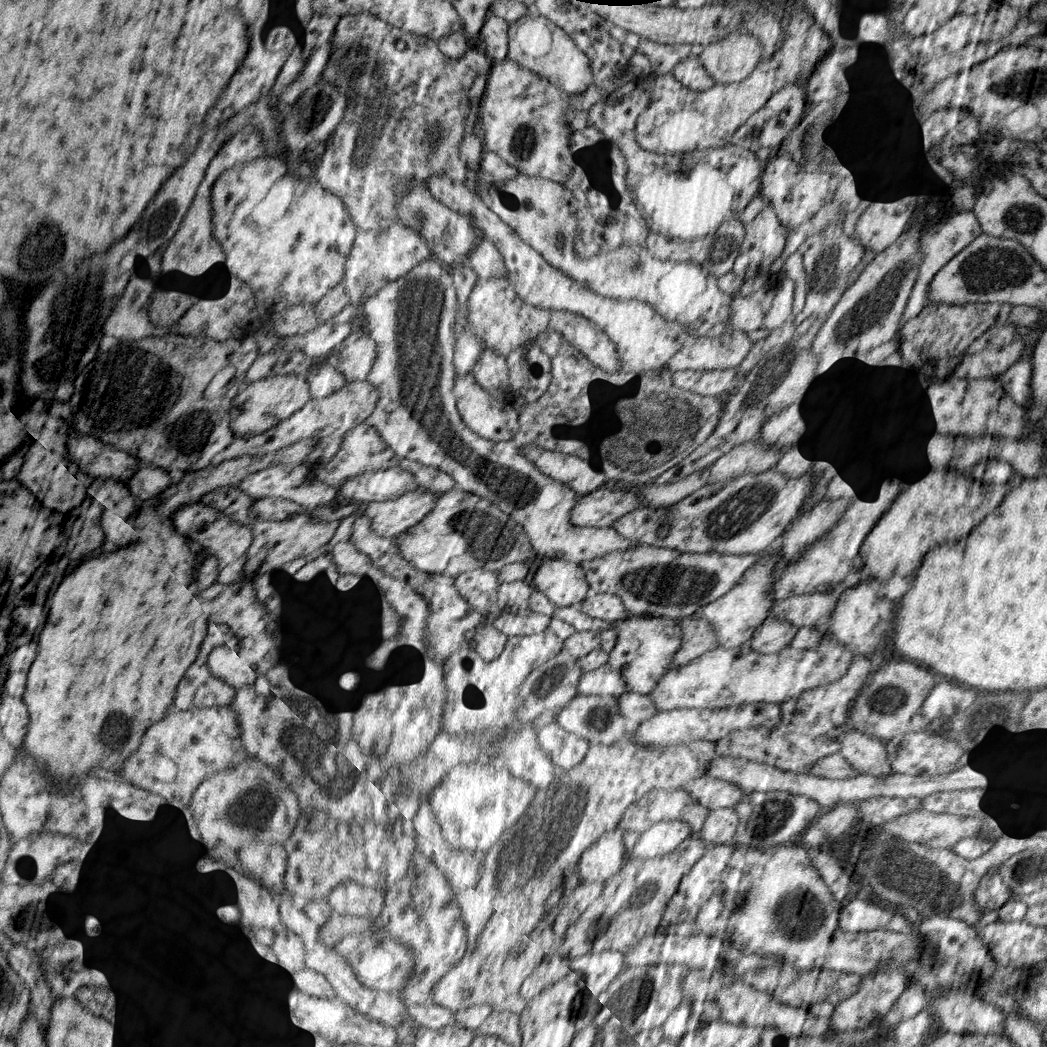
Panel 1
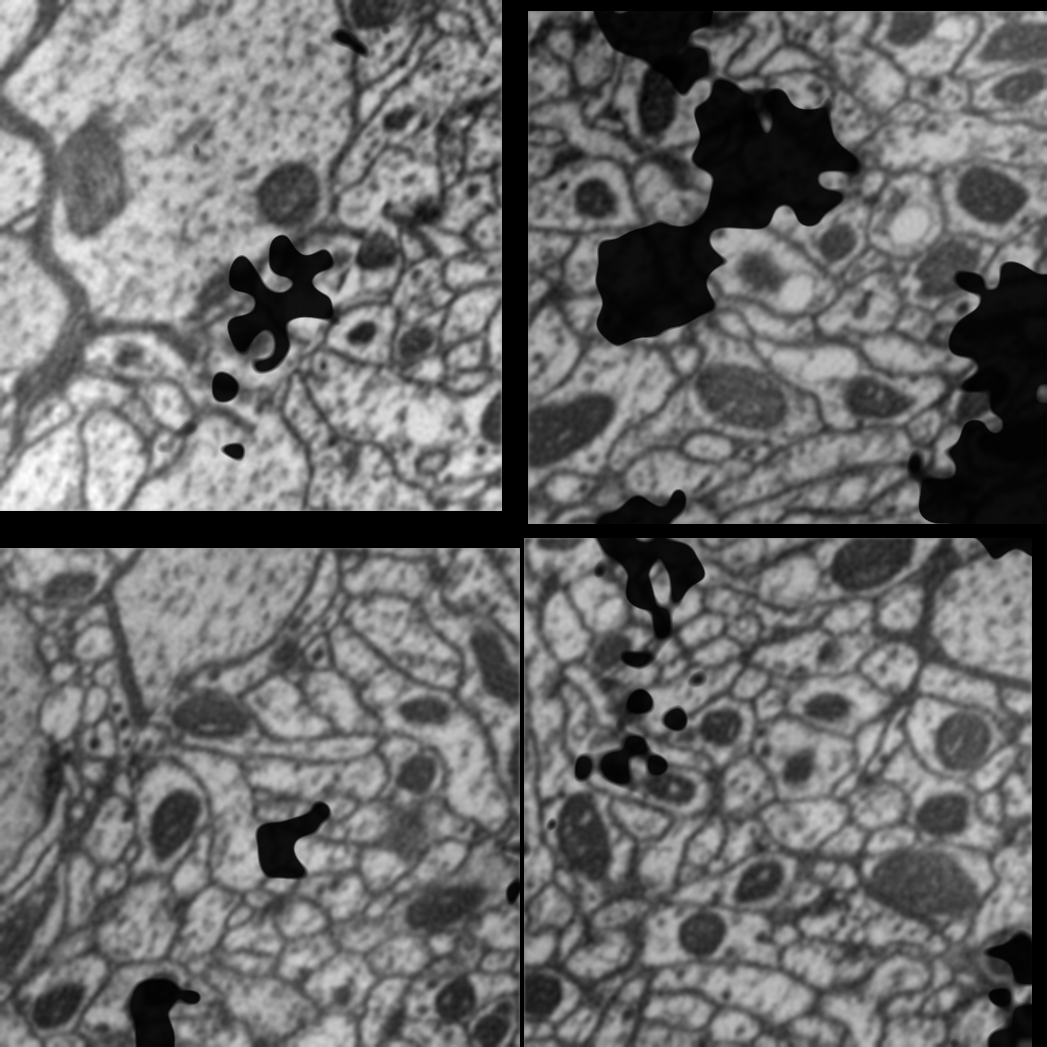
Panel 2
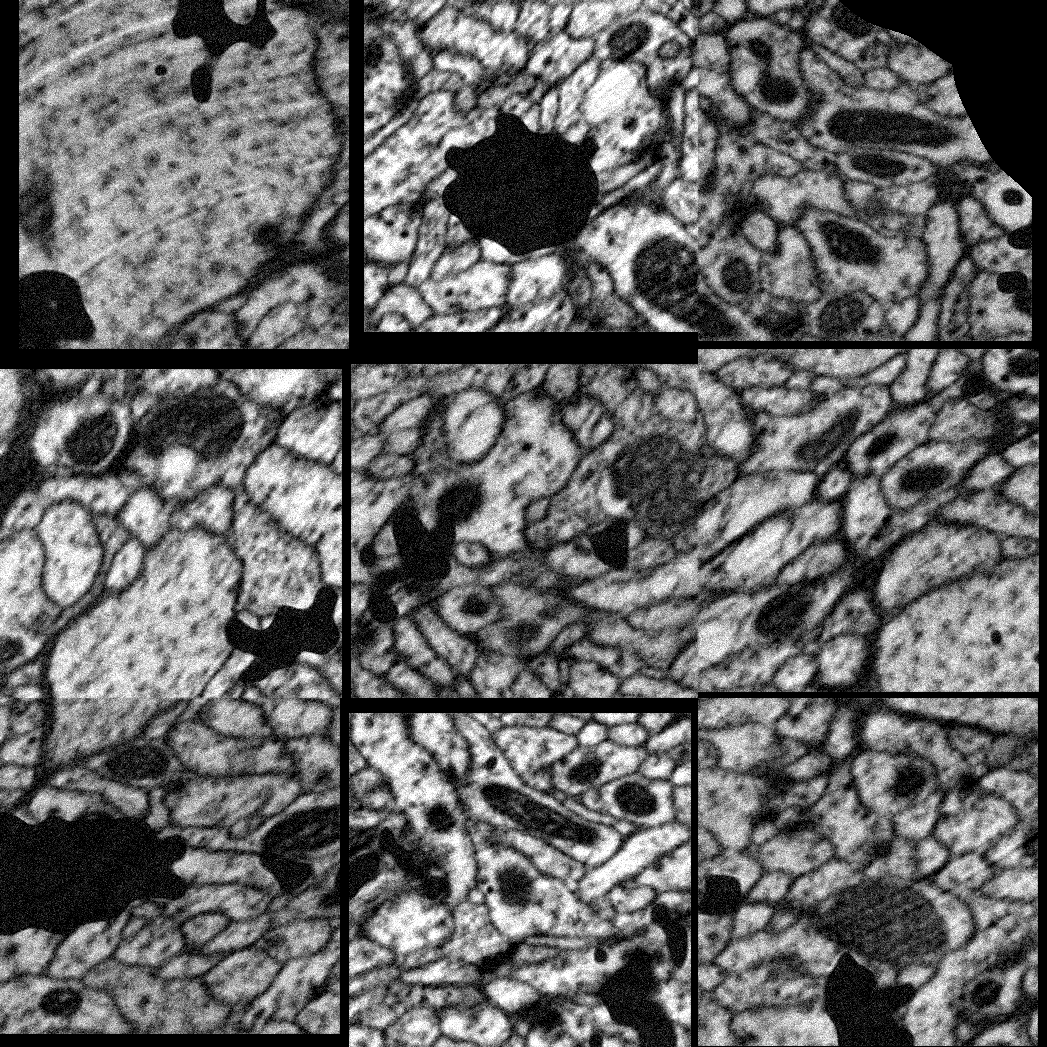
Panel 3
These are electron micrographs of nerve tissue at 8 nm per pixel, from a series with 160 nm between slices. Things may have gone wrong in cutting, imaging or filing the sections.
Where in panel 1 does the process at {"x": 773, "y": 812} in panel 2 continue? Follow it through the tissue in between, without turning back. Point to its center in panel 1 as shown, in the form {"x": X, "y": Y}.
{"x": 660, "y": 839}

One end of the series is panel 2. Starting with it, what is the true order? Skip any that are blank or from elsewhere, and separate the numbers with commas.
2, 3, 1

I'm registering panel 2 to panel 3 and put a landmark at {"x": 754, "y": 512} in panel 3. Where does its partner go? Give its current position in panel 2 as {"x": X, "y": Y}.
{"x": 852, "y": 457}

